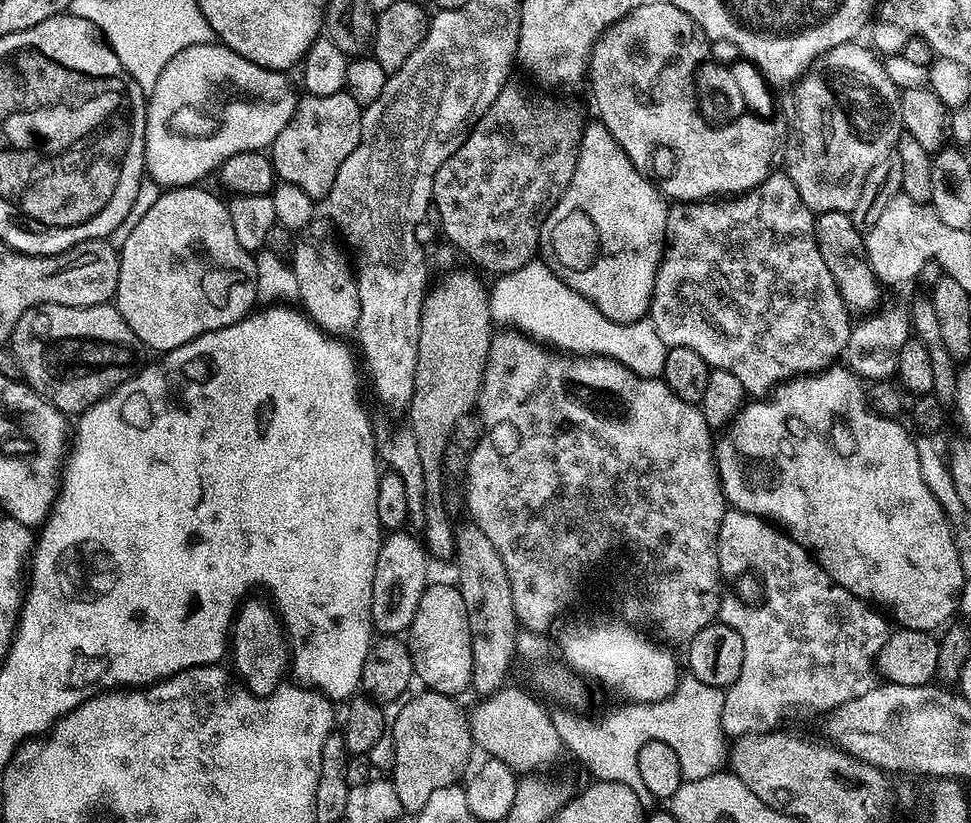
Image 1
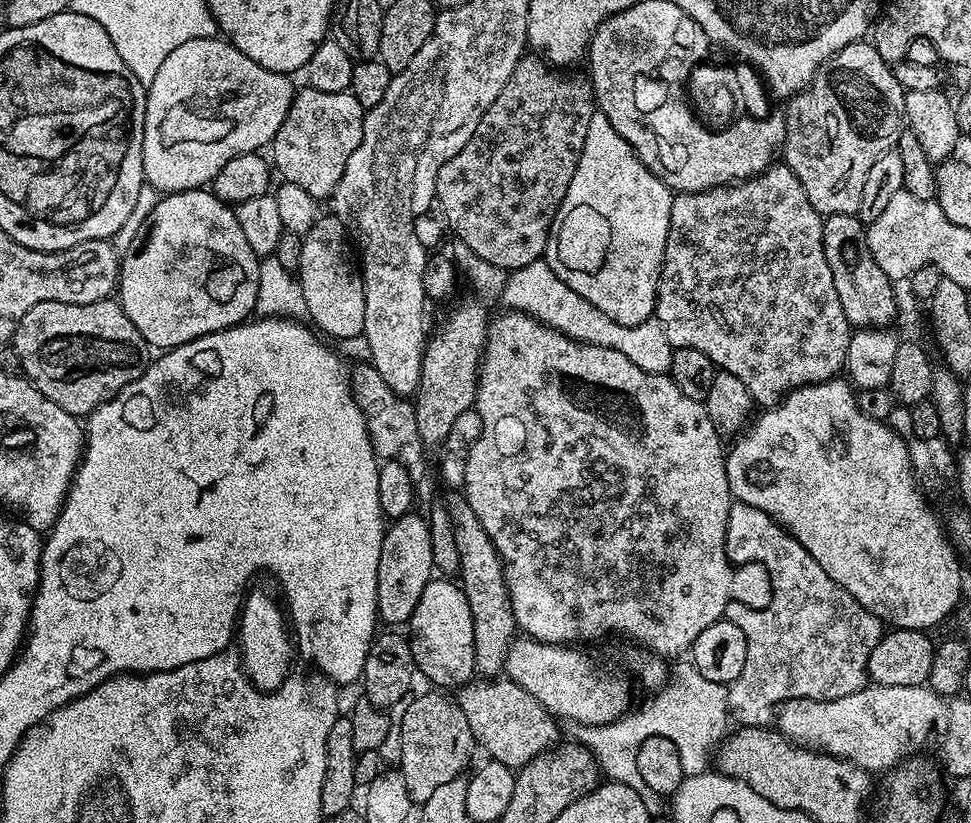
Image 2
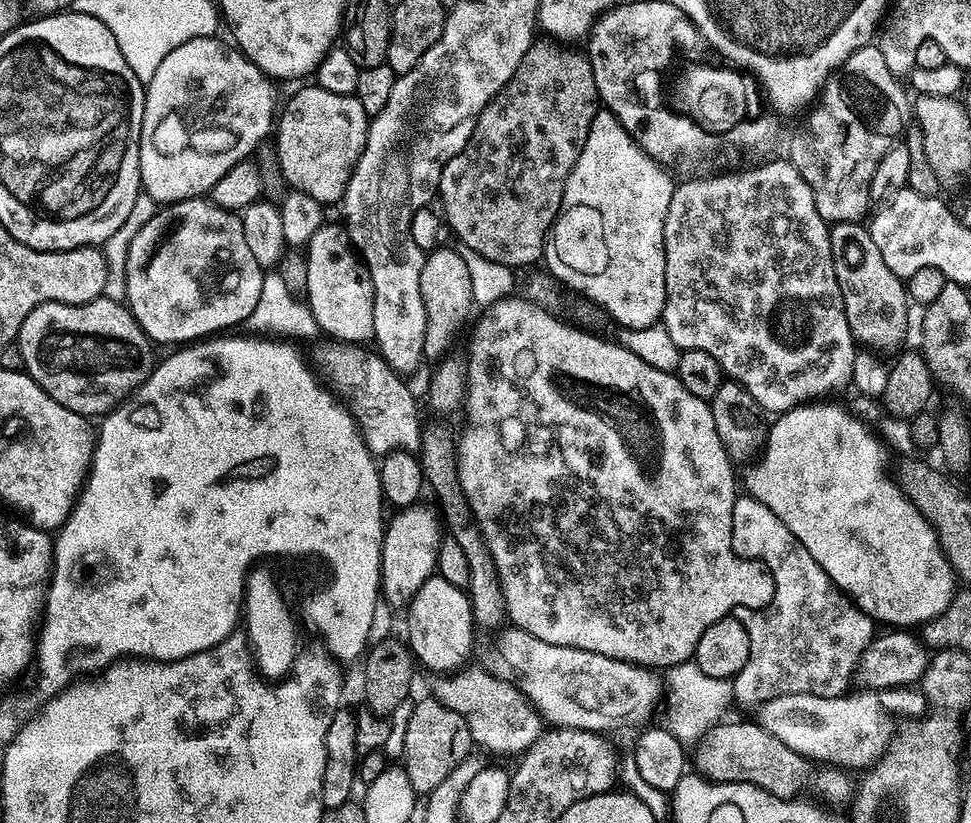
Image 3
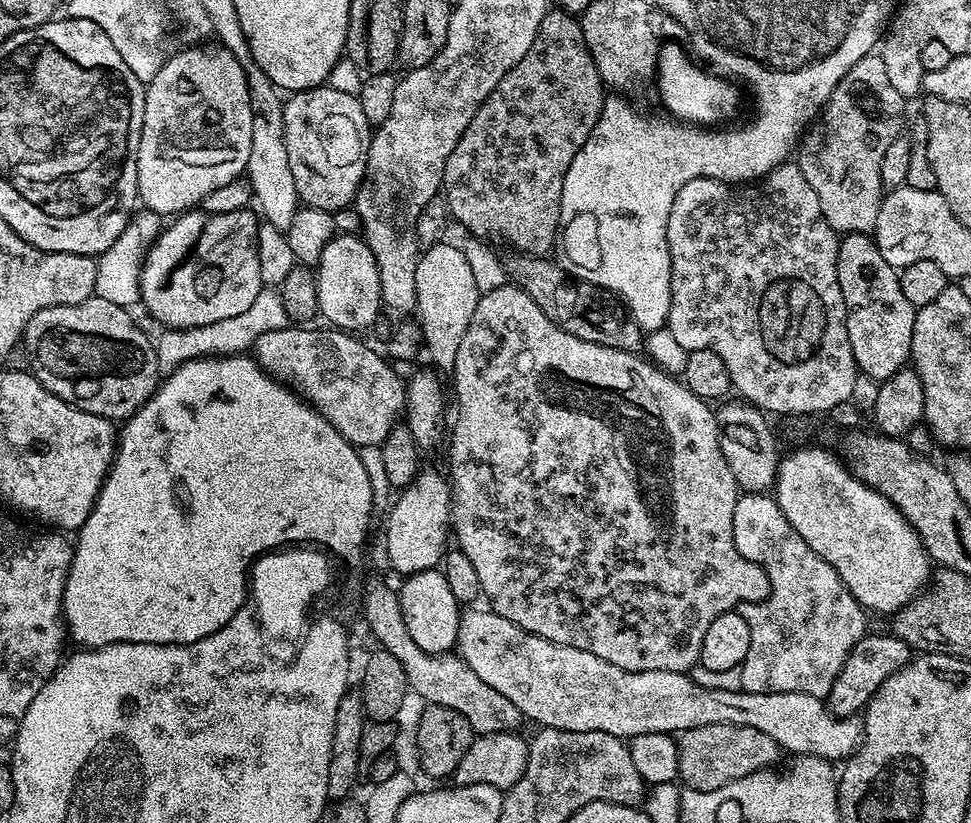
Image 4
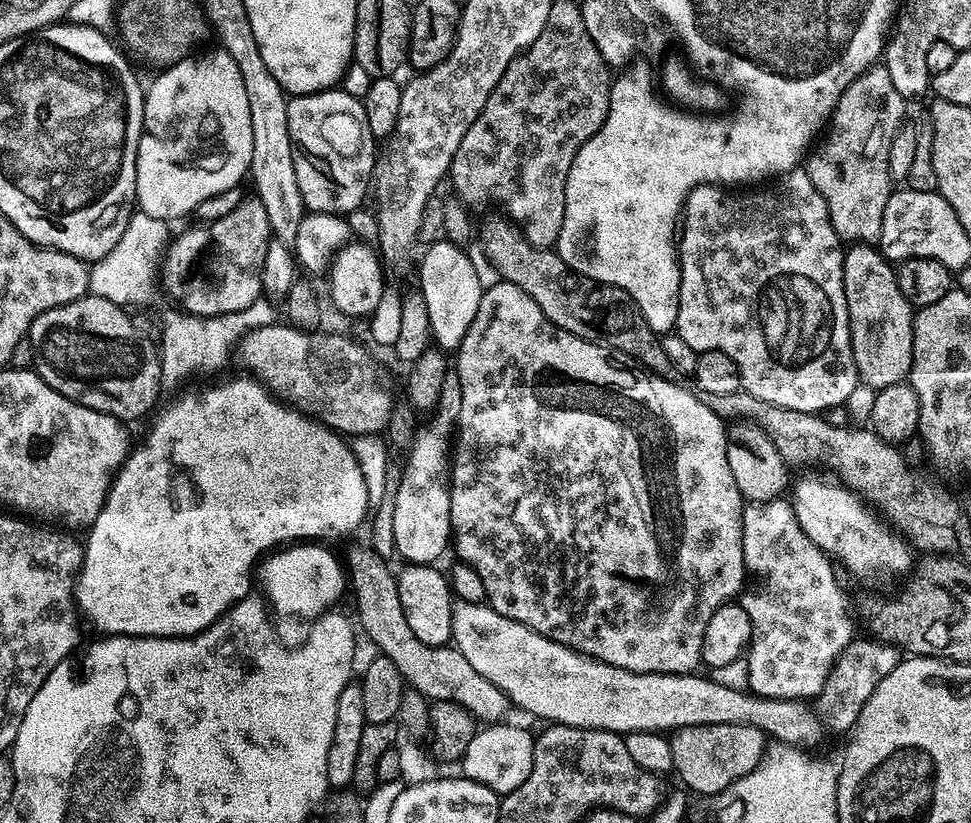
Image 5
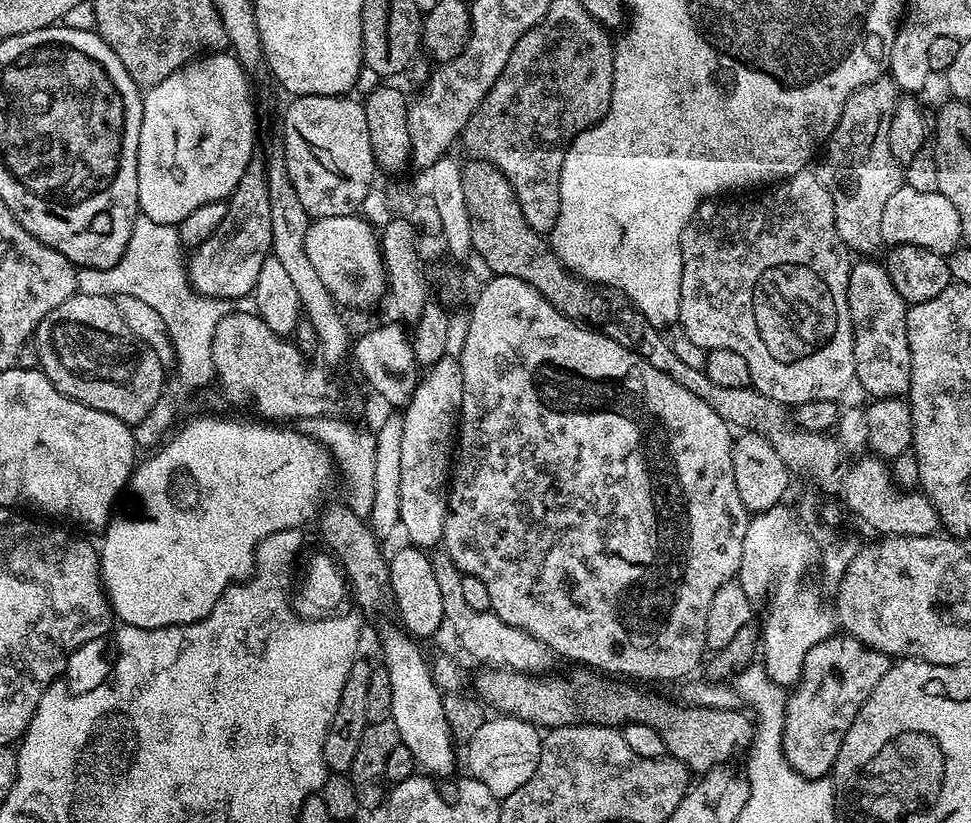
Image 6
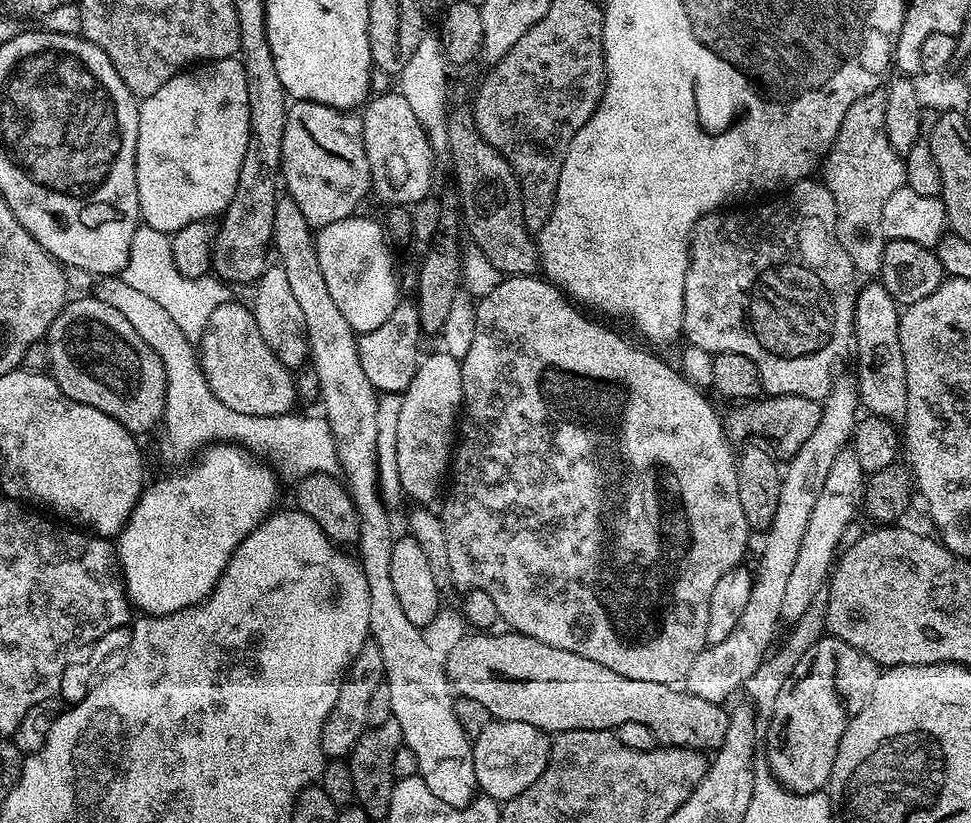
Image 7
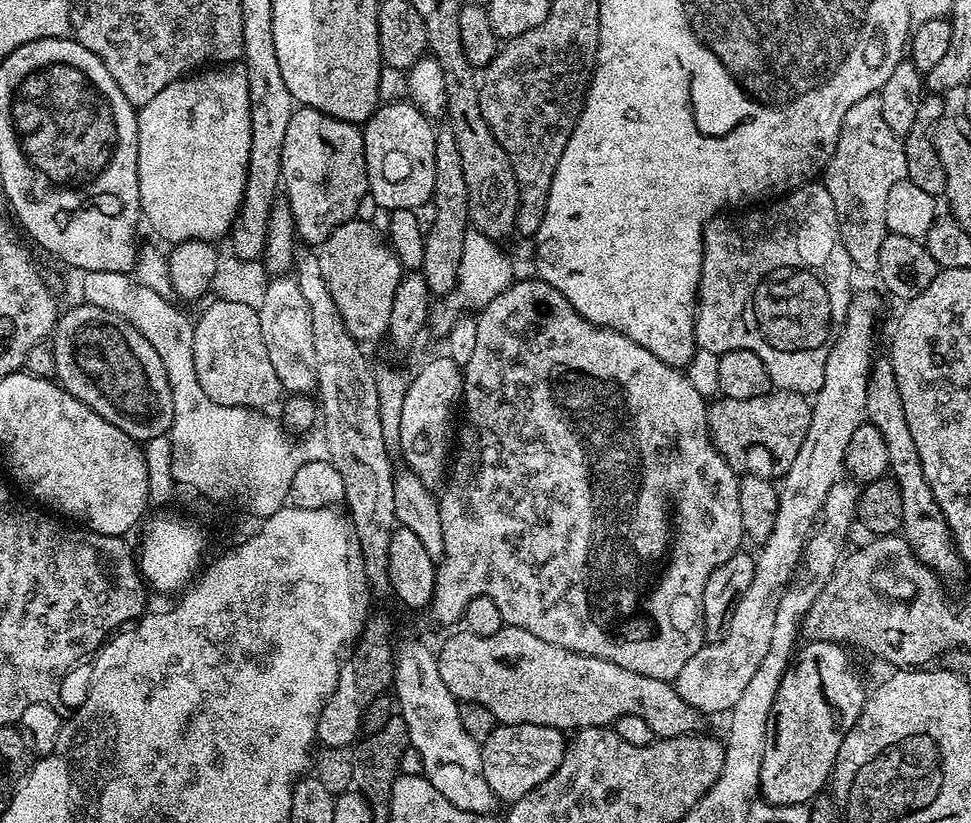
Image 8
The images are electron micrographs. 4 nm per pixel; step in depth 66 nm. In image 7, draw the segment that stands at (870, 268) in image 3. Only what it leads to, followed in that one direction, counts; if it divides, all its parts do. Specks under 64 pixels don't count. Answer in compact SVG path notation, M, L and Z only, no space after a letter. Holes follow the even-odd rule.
M868 282L857 291L852 323L854 356L856 352L854 387L865 413L885 416L893 422L903 421L906 410L906 358L902 358L902 342L898 338L900 313L896 299L883 284Z

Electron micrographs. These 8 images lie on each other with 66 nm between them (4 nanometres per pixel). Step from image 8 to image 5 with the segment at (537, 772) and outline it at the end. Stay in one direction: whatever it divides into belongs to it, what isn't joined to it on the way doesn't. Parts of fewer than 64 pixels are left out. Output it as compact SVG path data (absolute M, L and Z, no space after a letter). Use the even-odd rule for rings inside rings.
M492 722L481 727L470 738L470 746L466 746L466 754L459 761L463 779L473 780L498 794L507 794L518 790L526 778L530 778L530 770L534 762L534 746L536 741L533 733L519 728L509 722Z

